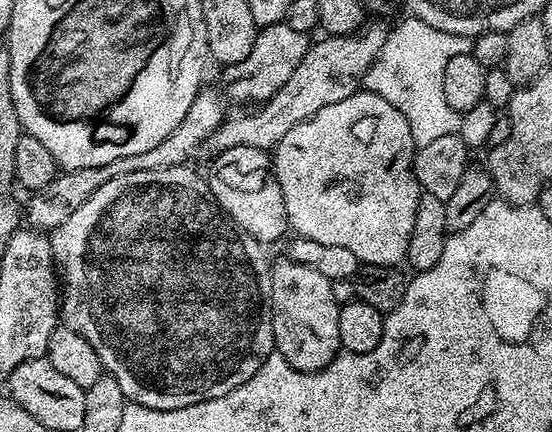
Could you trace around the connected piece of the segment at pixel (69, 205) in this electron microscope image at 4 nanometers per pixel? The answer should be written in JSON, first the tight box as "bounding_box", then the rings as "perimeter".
{"bounding_box":[29,89,224,232],"perimeter":[[[209,89],[199,91],[197,97],[192,101],[192,109],[188,109],[188,113],[184,113],[184,121],[180,121],[180,125],[168,137],[164,137],[164,141],[160,141],[160,145],[148,149],[148,153],[140,153],[132,157],[120,157],[108,165],[93,167],[92,169],[62,171],[55,175],[44,190],[29,196],[30,219],[34,222],[31,224],[37,225],[43,232],[53,232],[55,227],[68,221],[68,217],[72,217],[72,213],[76,213],[76,209],[80,209],[80,205],[84,205],[84,201],[88,201],[88,197],[92,197],[92,193],[96,193],[96,189],[100,189],[100,185],[108,185],[108,181],[121,175],[127,175],[129,171],[151,171],[157,167],[177,167],[185,164],[189,160],[186,158],[196,154],[198,146],[201,143],[203,146],[209,140],[210,134],[222,123],[224,99],[219,92],[218,95]]]}

